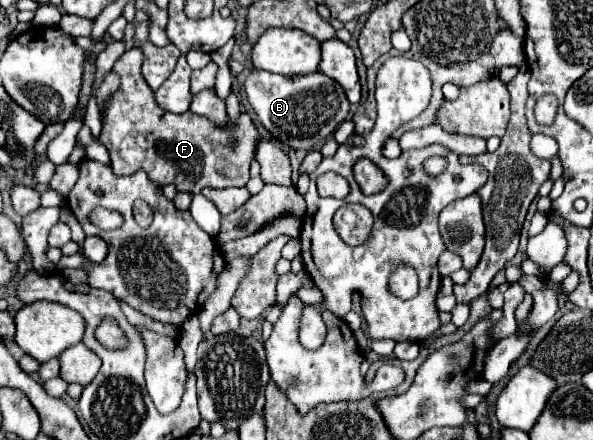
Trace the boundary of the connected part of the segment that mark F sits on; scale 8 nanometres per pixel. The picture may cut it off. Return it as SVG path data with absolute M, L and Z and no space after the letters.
M130 49L116 63L114 73L120 77L120 87L104 105L100 141L110 151L110 167L114 175L130 175L144 169L160 187L174 183L178 191L202 193L204 187L226 189L244 187L250 179L248 169L254 159L258 131L248 113L242 113L236 127L222 131L202 115L190 111L176 115L156 105L150 85L142 79L142 51Z

